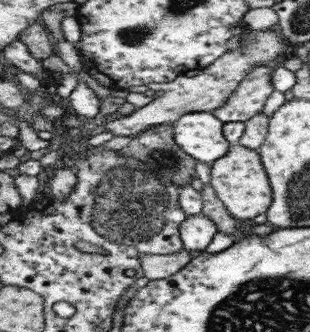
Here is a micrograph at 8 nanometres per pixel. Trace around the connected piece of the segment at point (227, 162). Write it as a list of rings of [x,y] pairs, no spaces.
[[[233,144],[228,156],[216,161],[212,166],[212,180],[209,184],[224,202],[230,216],[241,221],[251,221],[259,214],[268,213],[272,206],[273,190],[260,153],[241,144]]]

